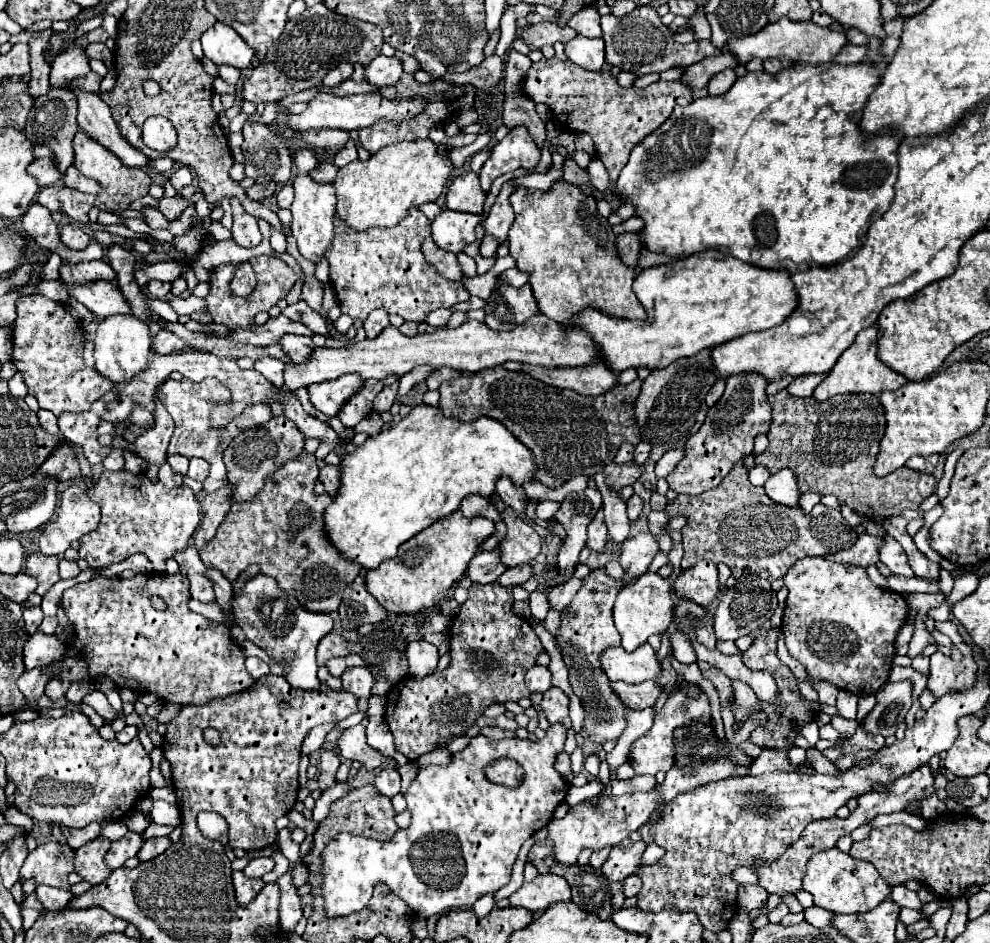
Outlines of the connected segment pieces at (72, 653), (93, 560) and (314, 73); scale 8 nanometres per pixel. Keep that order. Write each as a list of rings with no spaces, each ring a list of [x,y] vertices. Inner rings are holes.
[[[136,574],[132,580],[124,578],[102,578],[96,576],[86,584],[76,584],[68,588],[60,600],[64,614],[70,620],[70,626],[76,634],[74,640],[66,642],[66,656],[58,662],[52,662],[46,674],[58,672],[58,680],[66,682],[92,682],[98,676],[110,678],[118,688],[130,688],[138,694],[152,692],[162,702],[172,702],[180,706],[200,706],[228,694],[236,694],[254,684],[252,676],[244,668],[244,652],[232,640],[230,630],[224,624],[212,622],[200,614],[194,614],[188,608],[188,580],[180,574]],[[150,596],[162,596],[168,604],[166,612],[158,612],[150,604]]]
[[[104,470],[86,494],[102,510],[98,528],[80,538],[78,552],[90,568],[106,568],[140,552],[148,556],[156,572],[164,572],[166,558],[172,558],[178,550],[186,548],[202,518],[198,500],[188,486],[170,490],[160,482],[148,480],[144,472],[132,474],[128,470]]]
[[[324,2],[306,8],[298,18],[288,20],[282,36],[266,54],[266,62],[258,64],[244,76],[242,98],[254,104],[278,102],[284,96],[298,94],[308,88],[318,88],[324,74],[328,74],[340,62],[362,64],[372,62],[380,54],[384,44],[382,28],[370,22],[336,14]]]

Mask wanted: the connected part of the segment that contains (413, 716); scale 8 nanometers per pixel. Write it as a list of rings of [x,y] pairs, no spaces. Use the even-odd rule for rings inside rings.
[[[498,582],[492,584],[472,584],[468,588],[468,600],[460,606],[460,612],[454,618],[450,628],[450,664],[442,672],[434,672],[426,678],[410,678],[406,676],[400,680],[394,690],[388,694],[388,714],[384,716],[388,722],[390,732],[394,734],[396,748],[406,754],[410,760],[420,758],[422,754],[430,752],[438,742],[446,744],[474,724],[482,710],[496,702],[506,700],[520,700],[528,698],[530,690],[524,686],[524,674],[536,664],[536,658],[544,652],[538,636],[534,634],[532,626],[526,618],[520,618],[512,612],[512,590]]]

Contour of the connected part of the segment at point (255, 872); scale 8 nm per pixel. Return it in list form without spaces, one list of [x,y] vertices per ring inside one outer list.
[[[254,858],[244,868],[244,874],[246,874],[246,878],[260,878],[266,872],[270,872],[272,868],[274,868],[274,860],[272,858]]]

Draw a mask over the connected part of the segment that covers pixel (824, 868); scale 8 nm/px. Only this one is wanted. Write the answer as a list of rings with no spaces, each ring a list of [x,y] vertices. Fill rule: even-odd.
[[[838,848],[818,852],[810,858],[808,872],[804,876],[804,890],[814,896],[816,906],[832,910],[834,914],[858,914],[874,910],[890,894],[890,886],[884,882],[878,870],[870,866],[870,862],[858,862]]]

